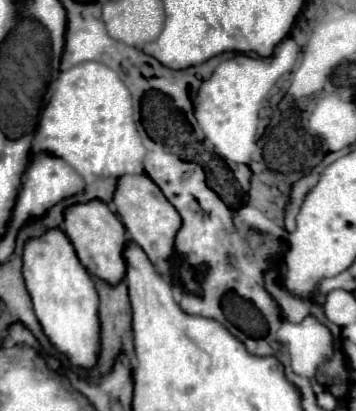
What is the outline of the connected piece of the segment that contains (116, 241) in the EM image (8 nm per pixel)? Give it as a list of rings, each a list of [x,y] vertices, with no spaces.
[[[100,200],[90,202],[78,202],[64,210],[64,224],[62,230],[70,238],[70,242],[76,248],[76,254],[82,262],[82,266],[98,280],[106,280],[108,284],[118,284],[124,278],[126,264],[122,258],[122,250],[126,246],[126,228],[118,220],[116,214],[110,212],[110,208]]]

